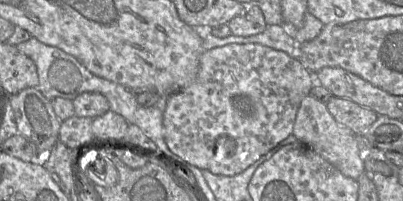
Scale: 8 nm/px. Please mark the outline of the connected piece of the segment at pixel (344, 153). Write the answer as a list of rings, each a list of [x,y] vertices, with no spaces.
[[[311,93],[300,104],[292,134],[297,141],[311,147],[345,176],[358,179],[365,172],[364,156],[355,140],[355,133],[339,124],[329,112],[327,104]]]

